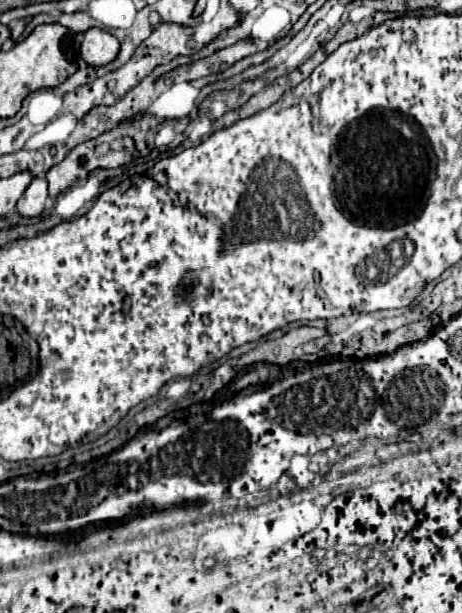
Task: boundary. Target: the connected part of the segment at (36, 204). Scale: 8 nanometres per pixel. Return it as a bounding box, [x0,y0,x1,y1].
[17,176,47,216]

